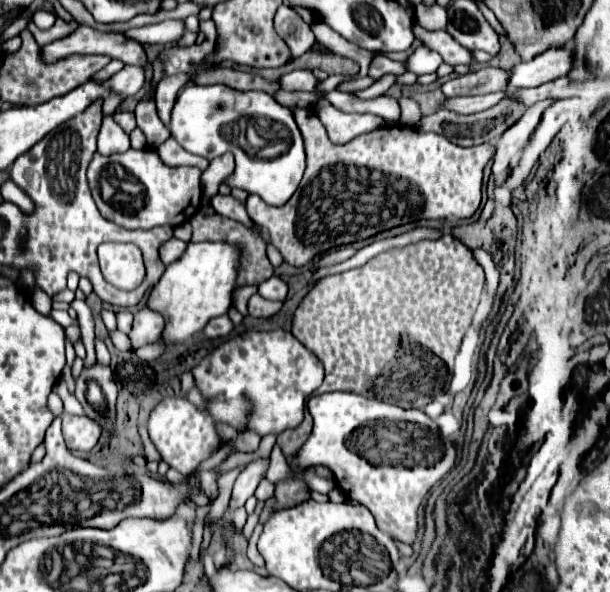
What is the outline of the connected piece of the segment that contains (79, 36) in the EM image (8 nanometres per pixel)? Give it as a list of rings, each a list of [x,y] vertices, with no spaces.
[[[78,24],[78,28],[68,34],[62,40],[54,40],[52,44],[42,46],[40,50],[44,64],[54,64],[60,62],[68,56],[80,54],[80,56],[88,56],[88,54],[104,54],[110,58],[118,58],[124,64],[140,64],[140,66],[148,66],[148,84],[144,86],[146,92],[150,90],[150,80],[152,80],[152,66],[146,60],[144,48],[134,42],[124,38],[122,34],[112,34],[112,32],[100,32],[88,24]]]

